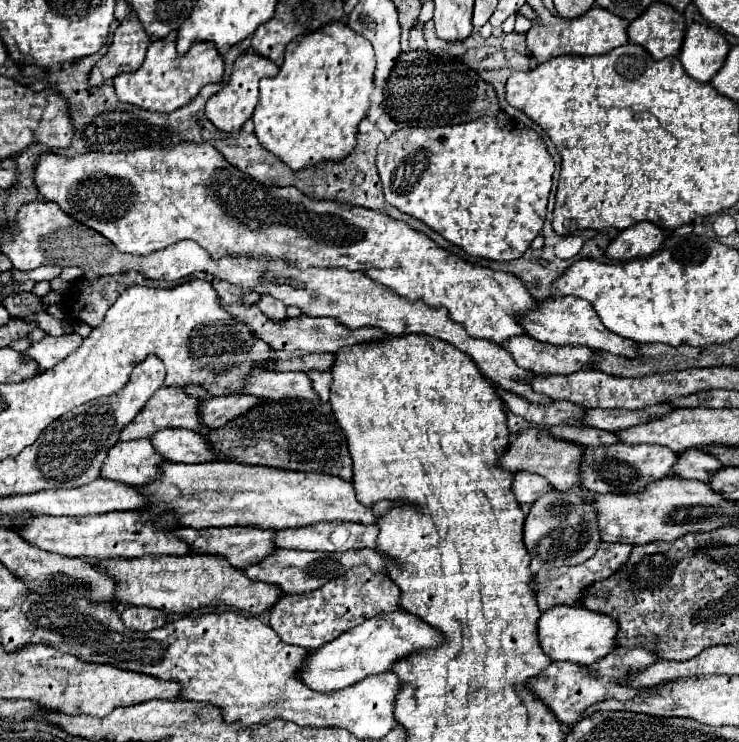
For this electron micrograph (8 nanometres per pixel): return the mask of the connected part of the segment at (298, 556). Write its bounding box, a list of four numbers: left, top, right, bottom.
[244,550,386,594]

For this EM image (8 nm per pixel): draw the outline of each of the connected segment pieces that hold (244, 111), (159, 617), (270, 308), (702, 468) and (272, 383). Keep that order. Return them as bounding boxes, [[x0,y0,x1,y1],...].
[[206,52,278,132],[122,606,168,632],[258,294,288,322],[672,448,722,482],[244,370,320,402]]

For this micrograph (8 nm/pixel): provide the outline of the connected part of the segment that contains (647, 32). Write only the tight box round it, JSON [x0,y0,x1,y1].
[628,2,684,60]

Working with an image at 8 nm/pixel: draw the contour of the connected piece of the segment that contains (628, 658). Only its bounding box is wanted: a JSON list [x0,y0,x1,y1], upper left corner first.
[530,648,658,726]

